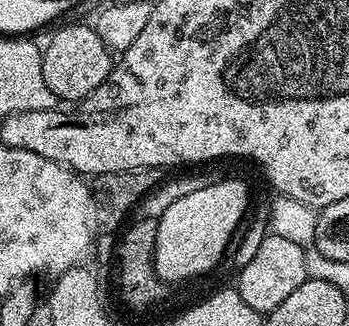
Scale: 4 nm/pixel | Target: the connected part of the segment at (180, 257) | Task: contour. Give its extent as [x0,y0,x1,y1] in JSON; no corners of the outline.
[154,178,250,284]

